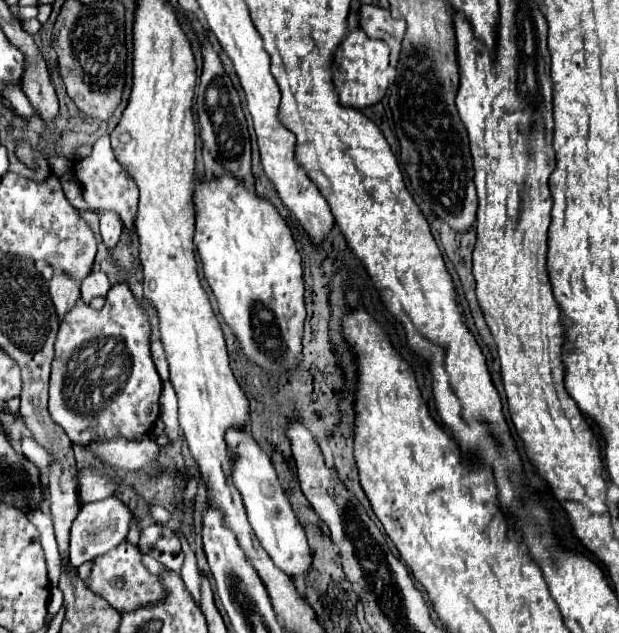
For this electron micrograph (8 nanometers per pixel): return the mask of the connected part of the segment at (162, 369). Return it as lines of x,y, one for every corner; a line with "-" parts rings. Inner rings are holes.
153,342
151,344
151,354
153,354
153,362
157,366
157,372
161,376
161,380
169,378
169,366
167,366
167,358
165,358
165,350
161,342

